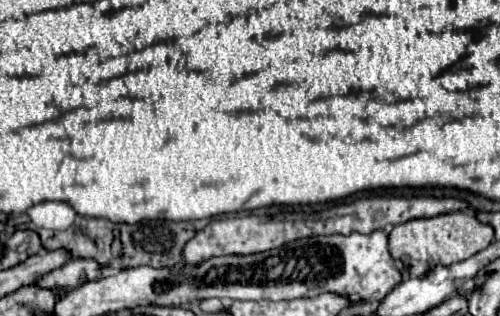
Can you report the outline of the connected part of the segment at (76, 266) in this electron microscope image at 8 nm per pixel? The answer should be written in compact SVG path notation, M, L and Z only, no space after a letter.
M70 258L64 266L44 274L36 280L36 286L46 290L68 290L78 288L86 280L100 278L100 266L94 260L82 260L82 258Z

